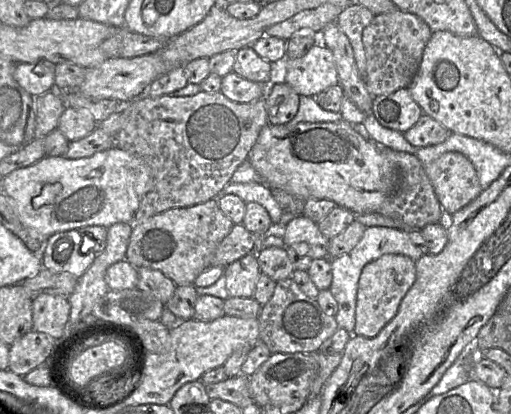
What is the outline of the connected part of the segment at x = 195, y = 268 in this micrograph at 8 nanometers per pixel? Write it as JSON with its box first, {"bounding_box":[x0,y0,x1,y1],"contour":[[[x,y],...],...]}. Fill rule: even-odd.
{"bounding_box":[126,199,233,286],"contour":[[[214,199],[190,207],[169,209],[133,224],[126,259],[136,268],[161,271],[176,286],[192,285],[210,267],[217,246],[233,226]]]}

